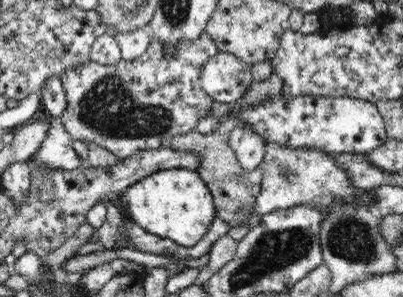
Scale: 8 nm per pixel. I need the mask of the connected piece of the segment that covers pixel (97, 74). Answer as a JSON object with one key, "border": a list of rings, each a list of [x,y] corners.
{"border":[[[203,32],[192,41],[181,39],[172,57],[165,57],[165,47],[159,39],[153,38],[147,50],[135,60],[121,58],[111,66],[91,61],[79,68],[69,68],[58,76],[67,99],[67,108],[59,116],[61,122],[74,140],[96,144],[111,151],[119,160],[141,151],[169,148],[175,136],[195,131],[201,118],[212,116],[214,100],[203,91],[200,76],[203,66],[218,52],[213,39]]]}

